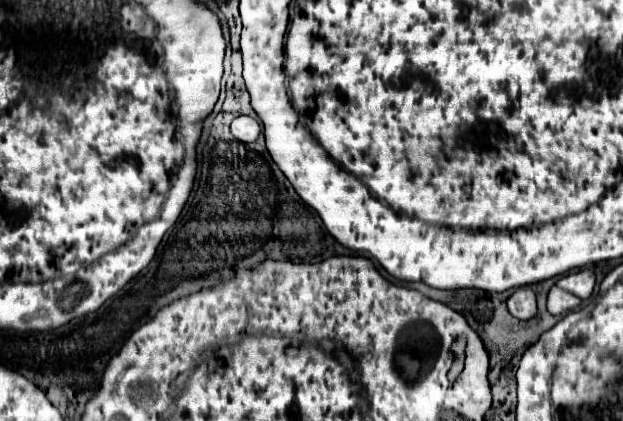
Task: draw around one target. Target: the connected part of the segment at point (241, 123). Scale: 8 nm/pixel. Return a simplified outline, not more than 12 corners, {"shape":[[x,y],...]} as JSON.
{"shape":[[251,117],[231,123],[235,139],[249,143],[259,137],[259,123]]}

